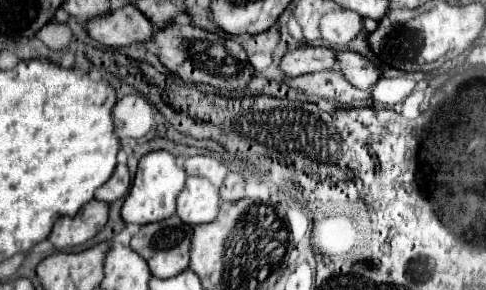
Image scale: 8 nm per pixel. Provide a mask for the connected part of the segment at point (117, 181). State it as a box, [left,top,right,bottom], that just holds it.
[95,163,131,203]

